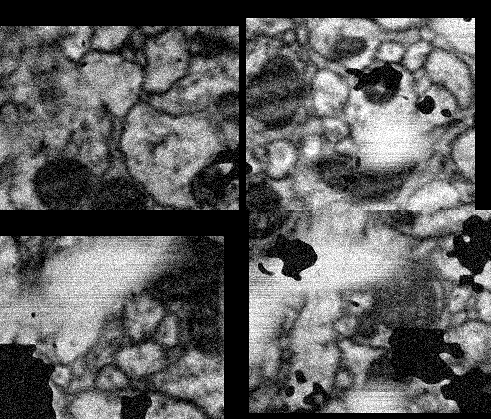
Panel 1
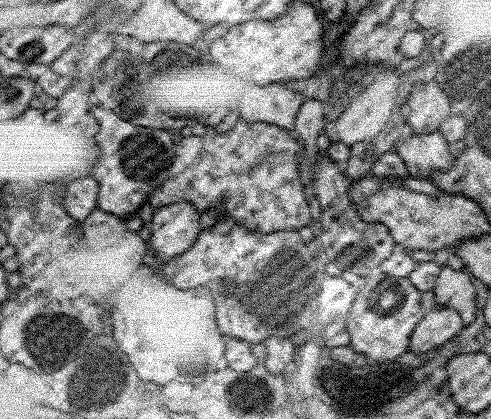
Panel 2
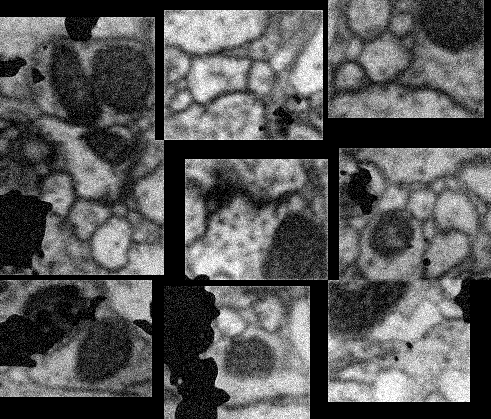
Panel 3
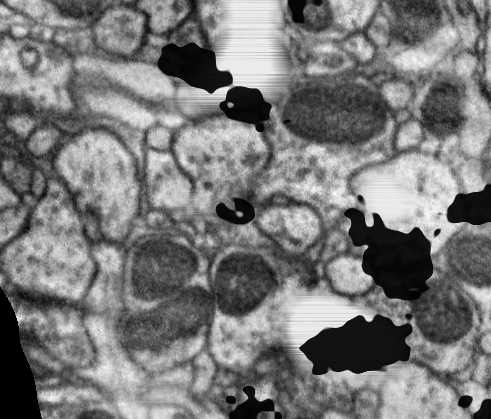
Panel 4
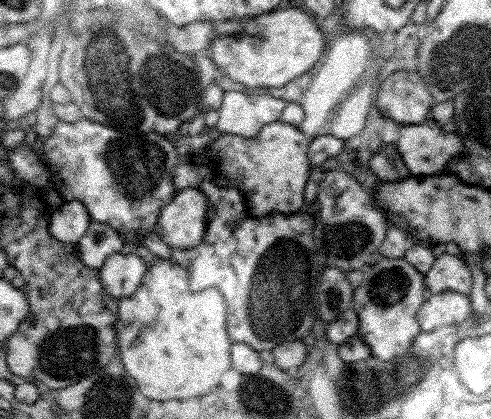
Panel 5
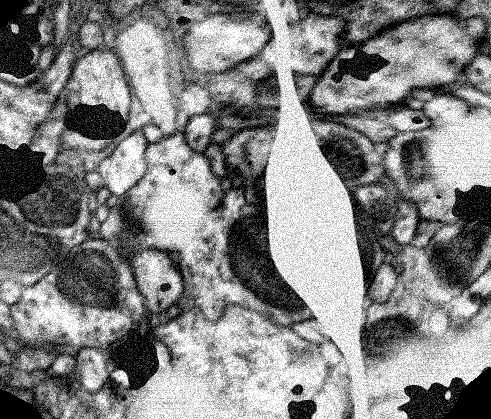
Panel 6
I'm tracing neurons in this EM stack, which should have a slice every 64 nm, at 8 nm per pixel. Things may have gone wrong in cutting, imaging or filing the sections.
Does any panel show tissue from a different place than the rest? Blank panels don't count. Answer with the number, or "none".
none

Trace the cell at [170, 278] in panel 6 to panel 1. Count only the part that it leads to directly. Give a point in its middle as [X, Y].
[168, 55]

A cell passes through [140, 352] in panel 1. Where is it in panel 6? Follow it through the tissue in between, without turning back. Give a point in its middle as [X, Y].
[309, 47]

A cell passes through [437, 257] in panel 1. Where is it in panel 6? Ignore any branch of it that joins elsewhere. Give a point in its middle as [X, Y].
[98, 94]

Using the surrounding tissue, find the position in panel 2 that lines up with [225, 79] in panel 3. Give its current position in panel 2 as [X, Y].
[275, 113]

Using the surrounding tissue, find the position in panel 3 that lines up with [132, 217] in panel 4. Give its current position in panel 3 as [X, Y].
[183, 45]

